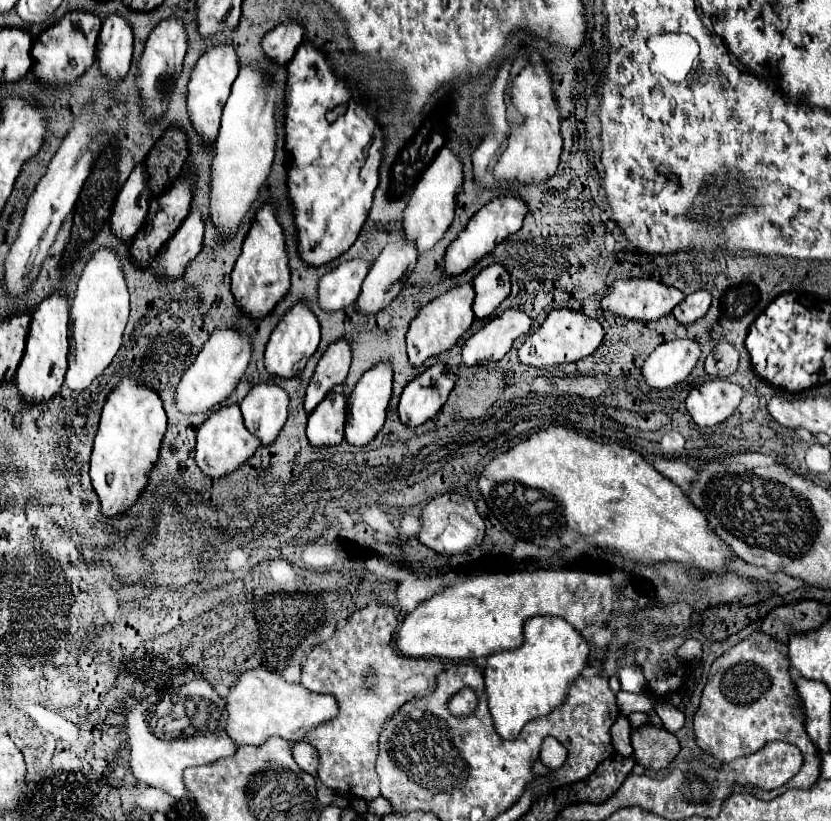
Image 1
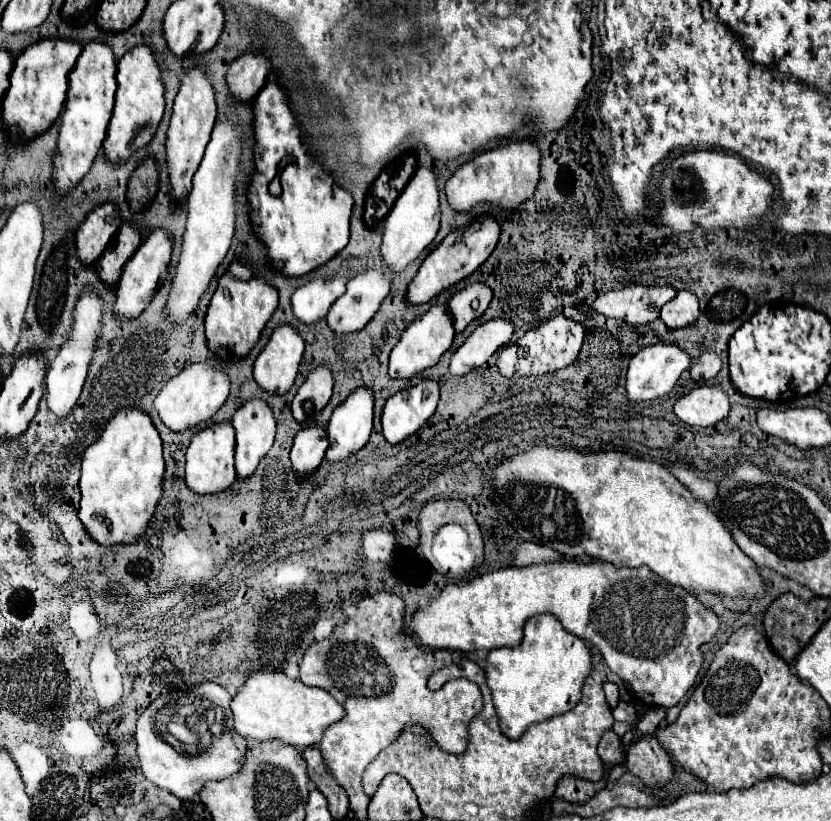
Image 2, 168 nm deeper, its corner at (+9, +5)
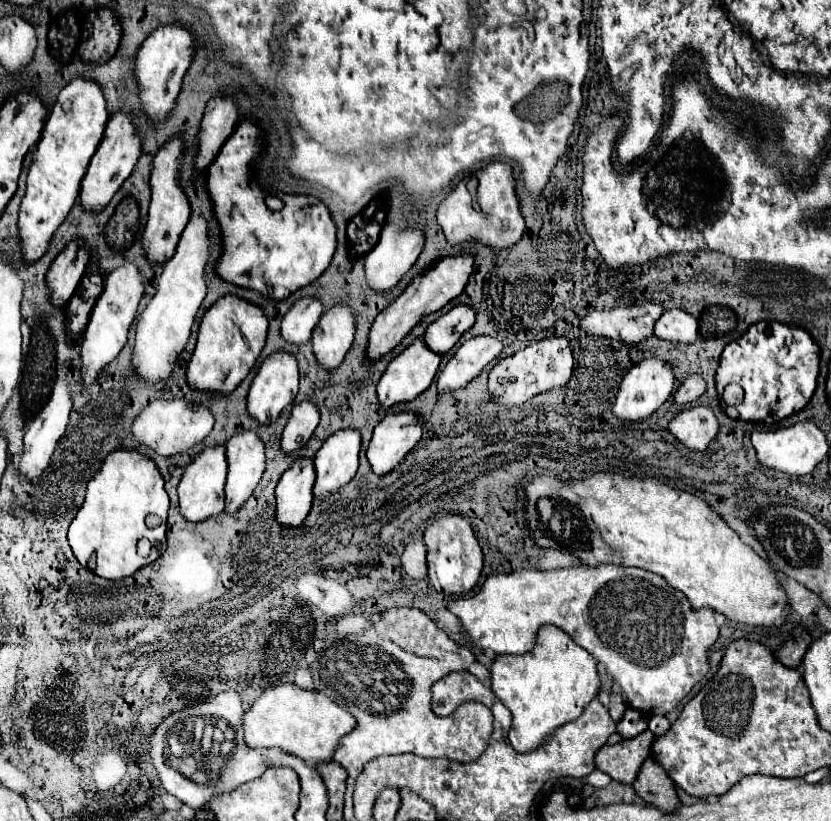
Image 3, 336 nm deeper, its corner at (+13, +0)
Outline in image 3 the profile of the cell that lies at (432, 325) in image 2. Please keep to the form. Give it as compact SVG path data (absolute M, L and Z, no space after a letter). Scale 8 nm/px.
M416 337L410 347L406 347L400 355L396 355L388 363L386 371L382 373L382 377L378 381L378 399L380 399L382 407L390 407L394 403L406 403L406 401L416 399L422 391L426 391L430 387L432 379L436 377L438 365L440 365L440 355L434 353L432 349L428 349L428 345L422 337Z

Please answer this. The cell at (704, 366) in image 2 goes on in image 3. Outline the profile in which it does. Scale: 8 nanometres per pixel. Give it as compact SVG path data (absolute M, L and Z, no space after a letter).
M690 375L680 389L674 393L674 401L678 405L690 405L692 401L696 401L702 393L706 391L706 381L702 375Z

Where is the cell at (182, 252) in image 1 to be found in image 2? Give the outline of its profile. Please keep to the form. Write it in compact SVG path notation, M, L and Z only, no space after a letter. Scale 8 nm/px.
M154 230L142 244L140 248L134 252L134 256L130 258L130 264L126 264L122 268L122 276L118 280L116 286L116 300L114 300L114 314L118 318L126 318L126 320L134 320L138 318L146 306L150 304L152 296L156 294L156 290L160 288L160 284L166 278L168 272L168 262L172 256L172 242L170 236L166 234L166 230Z

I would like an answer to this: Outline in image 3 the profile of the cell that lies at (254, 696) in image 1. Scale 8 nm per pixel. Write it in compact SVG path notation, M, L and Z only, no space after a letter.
M282 683L266 689L250 707L244 711L242 729L244 741L250 747L278 747L290 755L300 757L308 765L318 765L330 761L338 741L350 729L354 729L356 719L330 701L324 693L300 689L294 683Z

